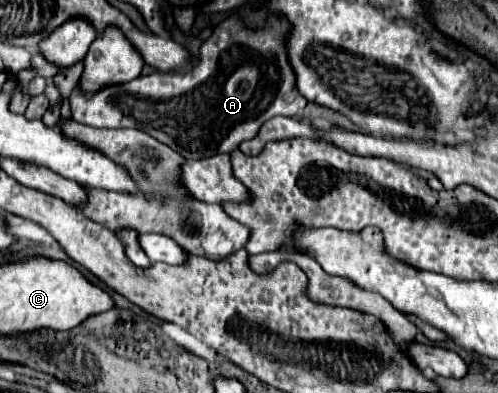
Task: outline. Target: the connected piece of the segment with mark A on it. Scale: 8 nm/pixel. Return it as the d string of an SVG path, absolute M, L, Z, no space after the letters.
M236 17L222 21L212 37L202 43L198 63L184 75L178 73L150 73L146 77L138 77L132 83L112 85L98 91L92 97L84 97L80 87L76 87L70 95L70 107L74 121L90 127L102 129L120 129L134 127L150 133L160 143L172 147L184 159L204 159L216 153L232 153L238 149L242 141L252 139L260 125L272 117L296 117L304 107L306 99L296 91L292 69L288 67L284 35L290 25L282 17L272 17L264 31L248 31L242 27Z

